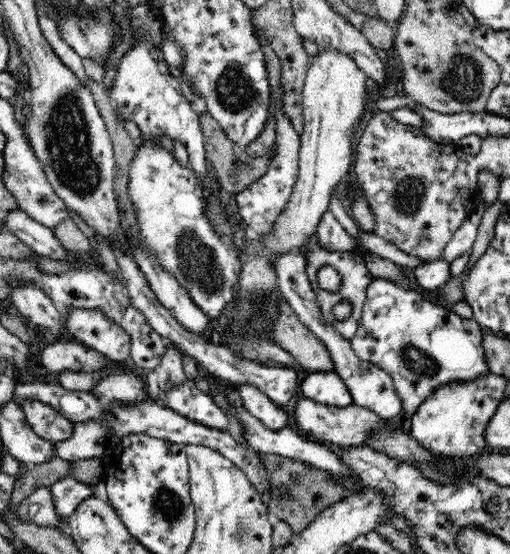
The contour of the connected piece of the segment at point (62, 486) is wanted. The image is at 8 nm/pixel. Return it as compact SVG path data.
M72 477L55 481L55 484L50 487L50 492L53 496L53 505L55 505L57 516L65 521L81 505L81 502L85 502L91 496L97 498L96 487L83 484Z

